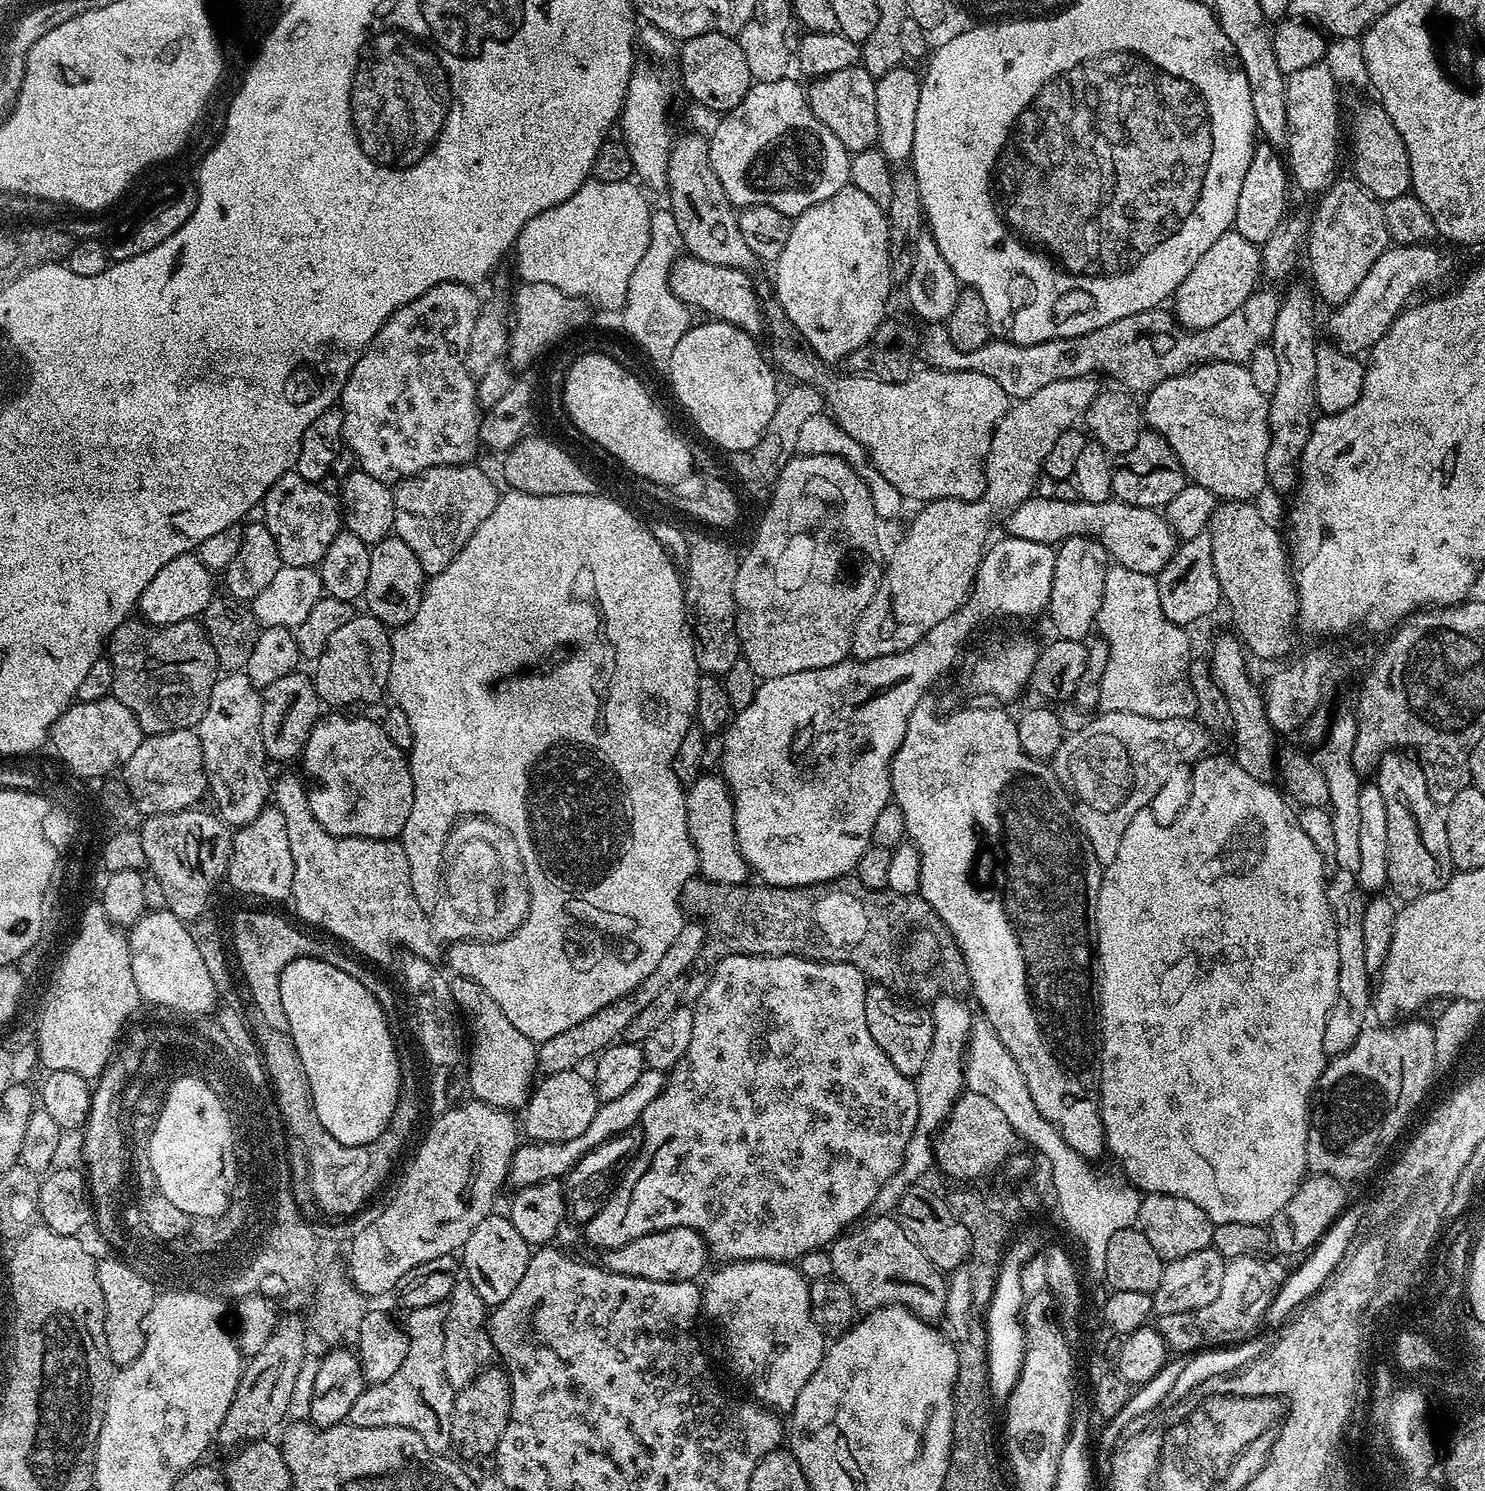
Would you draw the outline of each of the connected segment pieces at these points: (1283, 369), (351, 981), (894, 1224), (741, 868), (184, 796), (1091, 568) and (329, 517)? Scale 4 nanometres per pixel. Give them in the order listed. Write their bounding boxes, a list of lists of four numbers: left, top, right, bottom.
[[1266,288,1317,495],[280,956,402,1146],[830,1215,948,1322],[686,774,750,884],[128,728,209,817],[1047,536,1110,641],[262,470,342,568]]

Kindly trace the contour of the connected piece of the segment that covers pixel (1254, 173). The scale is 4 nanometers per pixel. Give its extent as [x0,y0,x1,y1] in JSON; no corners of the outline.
[1234,142,1290,246]

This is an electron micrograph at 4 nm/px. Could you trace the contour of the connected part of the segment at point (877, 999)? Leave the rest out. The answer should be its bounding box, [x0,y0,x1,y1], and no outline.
[866,982,932,1078]

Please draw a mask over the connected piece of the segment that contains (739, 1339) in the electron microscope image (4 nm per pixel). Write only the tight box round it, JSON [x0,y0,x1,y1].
[702,1260,826,1414]

